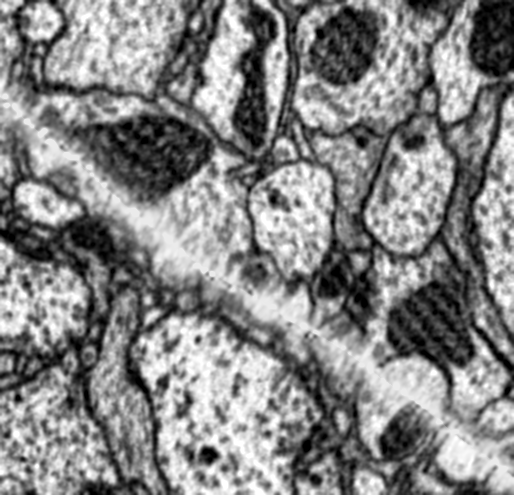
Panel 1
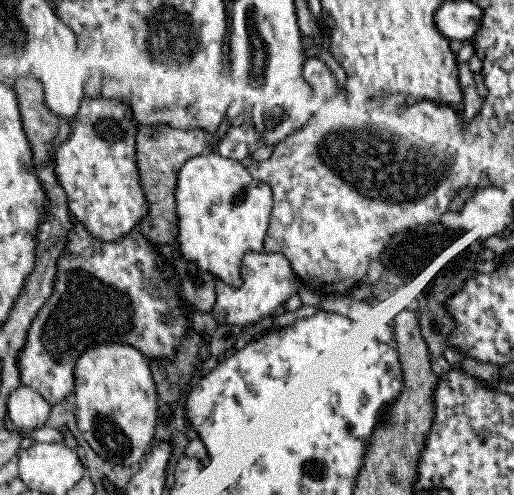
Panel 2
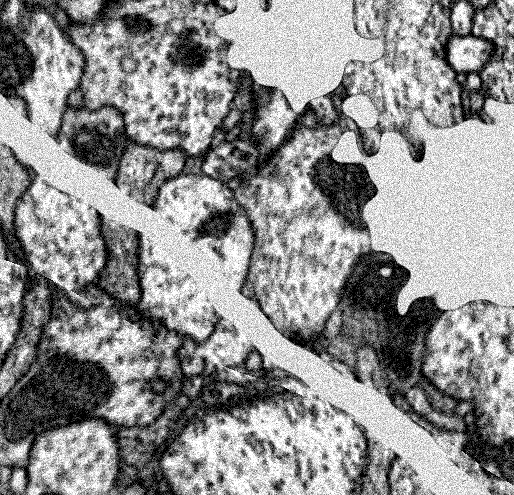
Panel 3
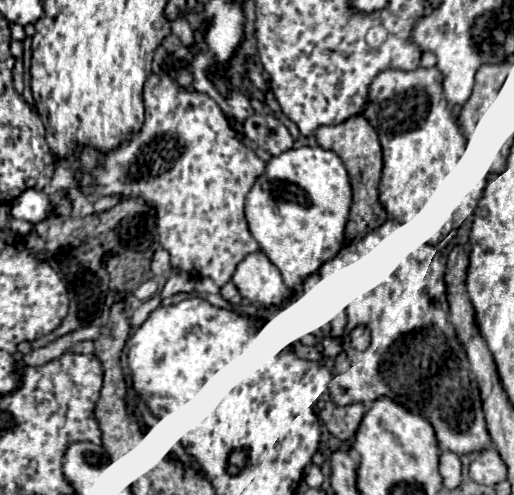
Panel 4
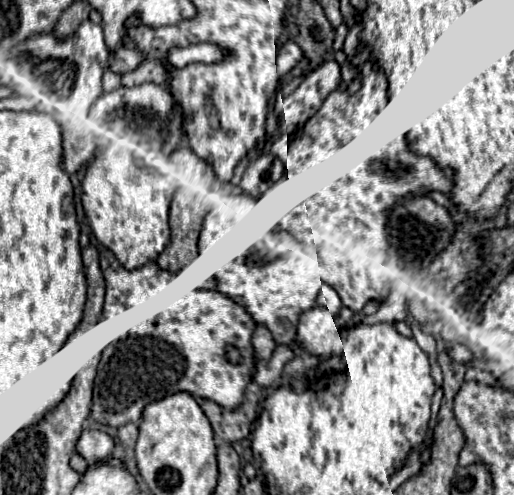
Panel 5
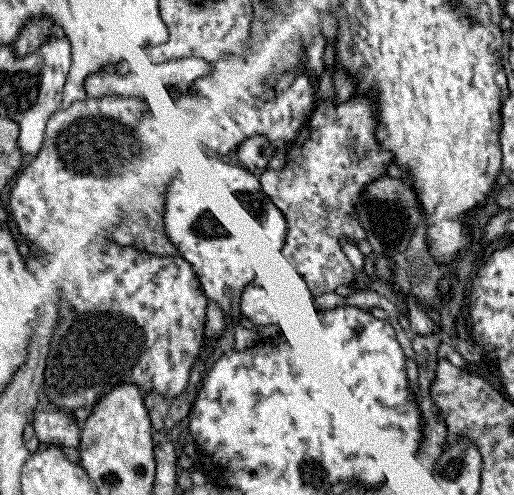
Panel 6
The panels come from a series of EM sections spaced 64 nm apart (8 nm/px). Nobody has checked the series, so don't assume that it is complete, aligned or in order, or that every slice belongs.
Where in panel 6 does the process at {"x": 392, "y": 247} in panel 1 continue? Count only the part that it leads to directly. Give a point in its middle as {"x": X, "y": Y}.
{"x": 57, "y": 203}

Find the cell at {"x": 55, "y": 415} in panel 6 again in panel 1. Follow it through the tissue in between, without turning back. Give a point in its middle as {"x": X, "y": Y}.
{"x": 500, "y": 417}

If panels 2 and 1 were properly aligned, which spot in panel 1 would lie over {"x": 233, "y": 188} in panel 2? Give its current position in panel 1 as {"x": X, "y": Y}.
{"x": 282, "y": 194}

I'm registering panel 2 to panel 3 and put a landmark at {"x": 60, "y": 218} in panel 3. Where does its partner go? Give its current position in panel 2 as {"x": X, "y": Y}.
{"x": 98, "y": 168}

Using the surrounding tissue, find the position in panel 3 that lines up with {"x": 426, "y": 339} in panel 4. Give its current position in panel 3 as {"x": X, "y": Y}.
{"x": 61, "y": 375}

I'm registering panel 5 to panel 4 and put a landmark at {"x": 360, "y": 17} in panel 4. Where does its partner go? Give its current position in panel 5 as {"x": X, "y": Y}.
{"x": 172, "y": 19}

